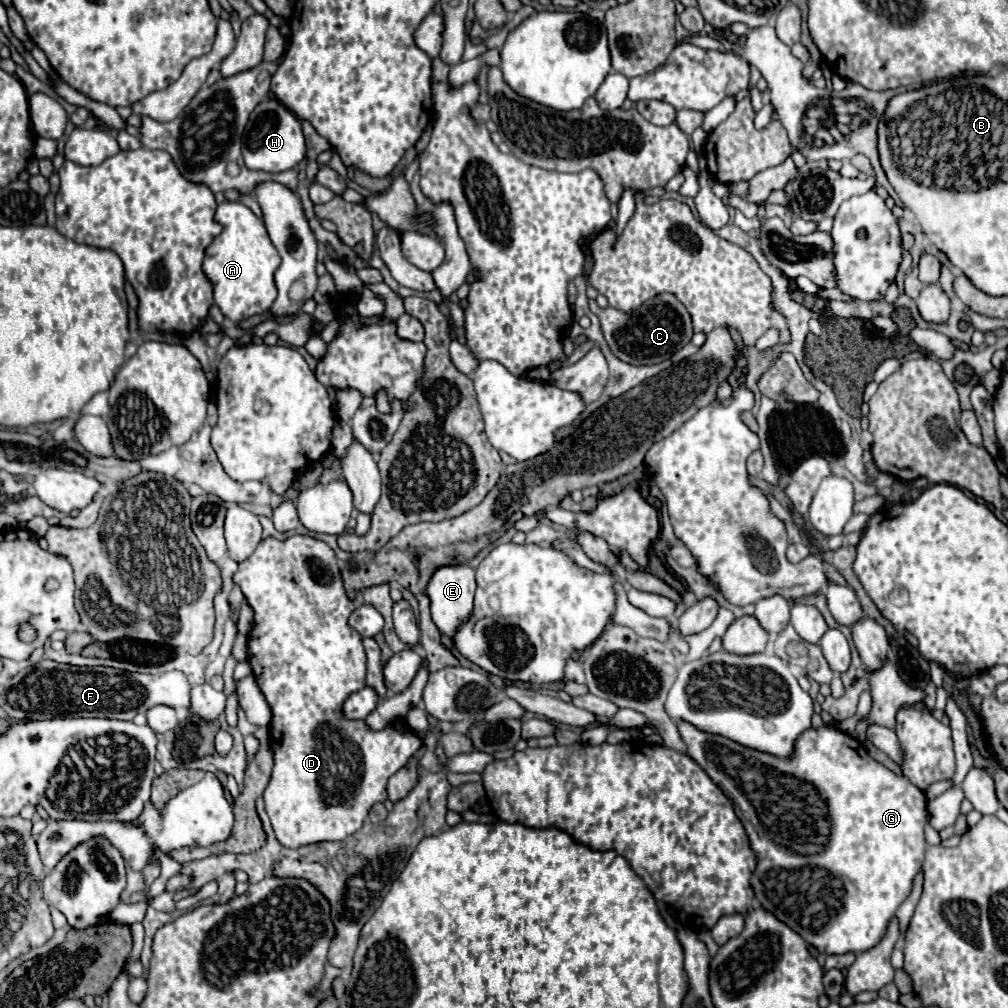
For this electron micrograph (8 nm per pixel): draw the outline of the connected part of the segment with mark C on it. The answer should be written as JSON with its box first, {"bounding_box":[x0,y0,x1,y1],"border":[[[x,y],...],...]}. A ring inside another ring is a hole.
{"bounding_box":[601,294,693,364],"border":[[[659,294],[651,300],[643,302],[639,310],[633,314],[619,312],[617,308],[605,308],[605,322],[601,322],[603,336],[609,344],[609,350],[627,364],[657,364],[671,358],[677,350],[689,344],[689,336],[693,336],[691,316],[687,308],[671,294]],[[631,336],[637,336],[631,342]]]}

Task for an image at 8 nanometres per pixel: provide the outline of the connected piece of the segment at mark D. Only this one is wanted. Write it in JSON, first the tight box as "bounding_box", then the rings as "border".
{"bounding_box":[233,534,423,848],"border":[[[301,534],[285,540],[263,538],[257,550],[239,564],[233,582],[241,588],[255,616],[247,642],[247,662],[271,708],[269,748],[275,764],[263,802],[275,836],[285,848],[345,840],[361,830],[373,804],[387,800],[387,780],[409,762],[423,740],[403,718],[393,720],[383,730],[371,730],[365,720],[345,720],[341,714],[343,702],[365,686],[367,658],[363,636],[347,624],[351,612],[361,606],[361,600],[359,596],[349,598],[343,588],[341,562],[329,544]]]}

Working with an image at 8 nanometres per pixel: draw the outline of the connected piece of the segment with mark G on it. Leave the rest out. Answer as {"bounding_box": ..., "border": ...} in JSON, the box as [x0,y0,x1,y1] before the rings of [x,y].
{"bounding_box":[679,722,929,954],"border":[[[679,722],[679,732],[687,744],[689,756],[707,772],[707,776],[735,804],[735,814],[739,816],[739,820],[743,824],[751,826],[751,830],[753,830],[751,832],[753,836],[749,836],[749,838],[751,838],[751,850],[757,856],[757,868],[755,868],[755,874],[751,878],[751,886],[753,886],[755,898],[761,902],[761,906],[767,912],[771,912],[775,918],[779,918],[783,924],[787,924],[791,930],[795,930],[807,944],[817,948],[817,952],[823,952],[823,954],[847,954],[847,952],[861,954],[861,952],[873,948],[885,936],[887,924],[895,916],[901,902],[911,894],[913,880],[923,868],[925,850],[927,850],[925,826],[929,822],[925,792],[915,788],[915,784],[911,784],[903,774],[895,774],[889,768],[885,768],[881,762],[873,760],[859,740],[855,740],[853,736],[849,736],[847,732],[843,732],[835,726],[809,728],[807,732],[799,734],[799,738],[795,740],[795,752],[789,758],[771,756],[767,752],[759,752],[753,748],[741,746],[729,738],[701,732],[689,722]]]}

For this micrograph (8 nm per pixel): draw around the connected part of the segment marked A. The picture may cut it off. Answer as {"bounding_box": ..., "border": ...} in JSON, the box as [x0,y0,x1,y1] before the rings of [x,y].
{"bounding_box":[203,202,281,322],"border":[[[223,202],[215,210],[215,222],[223,226],[223,232],[207,246],[203,260],[203,274],[213,284],[213,300],[233,322],[241,322],[249,316],[265,312],[277,298],[273,274],[281,264],[281,258],[269,240],[263,220],[259,220],[243,202]]]}

